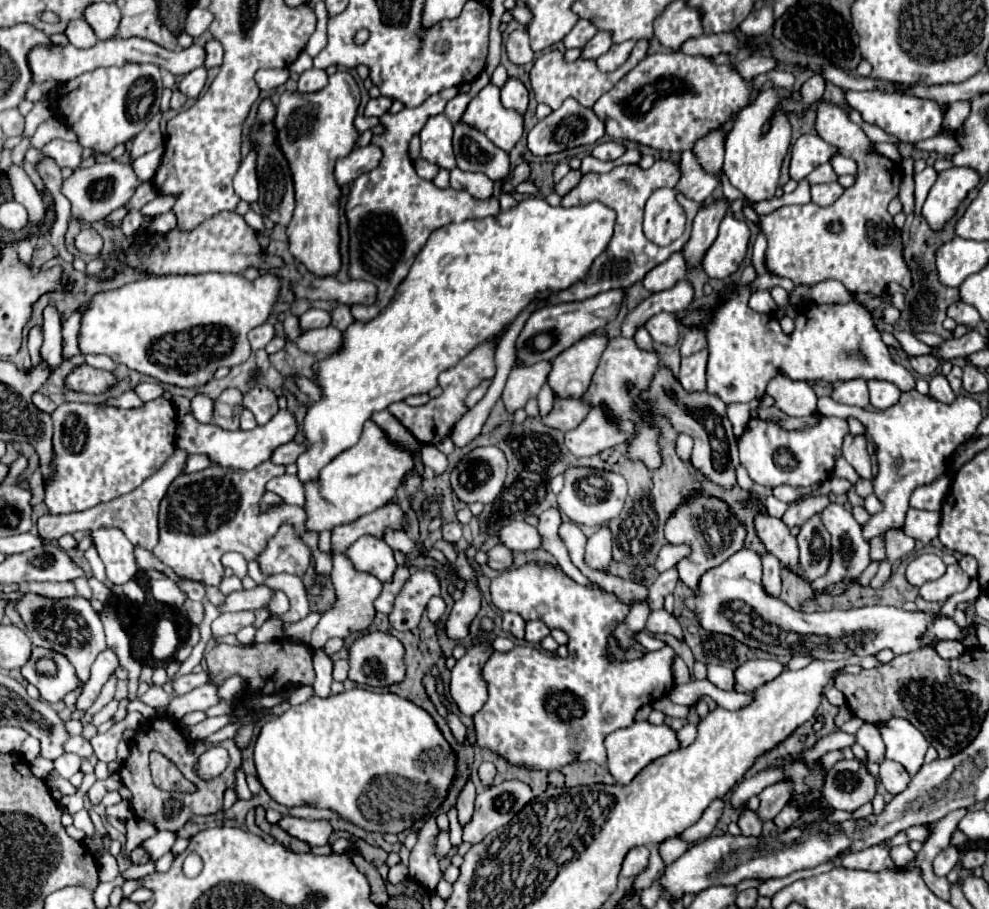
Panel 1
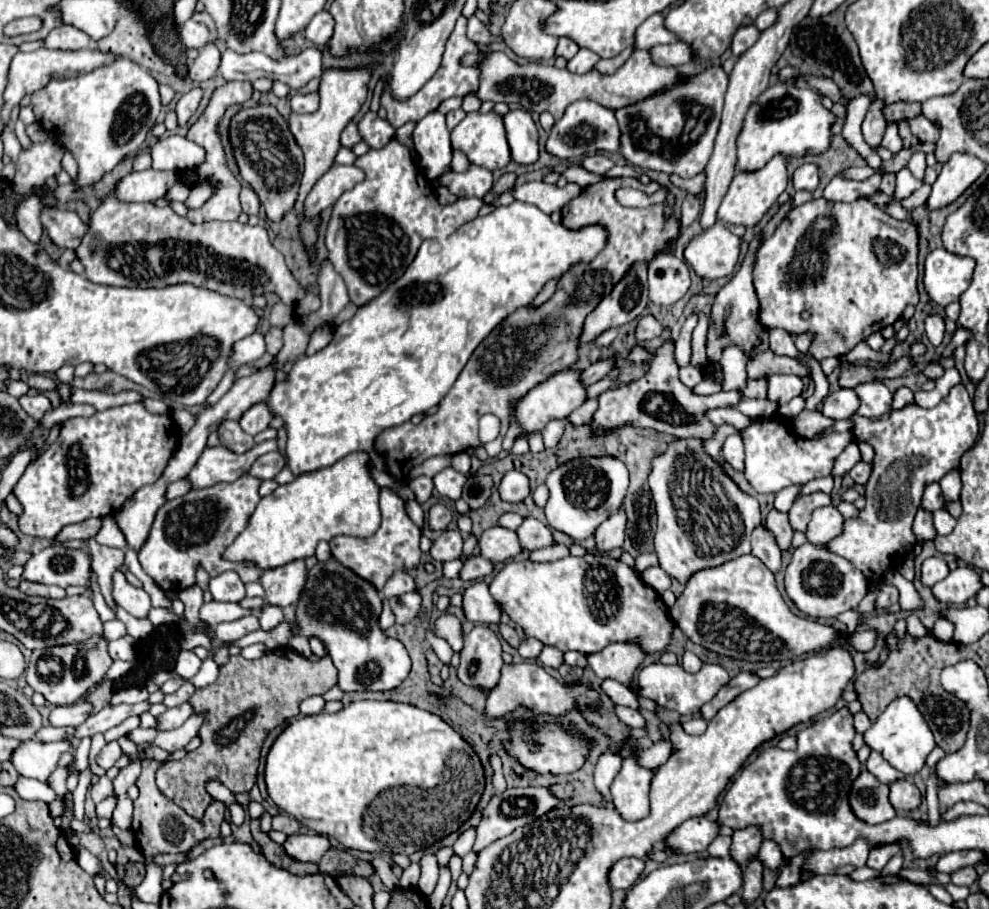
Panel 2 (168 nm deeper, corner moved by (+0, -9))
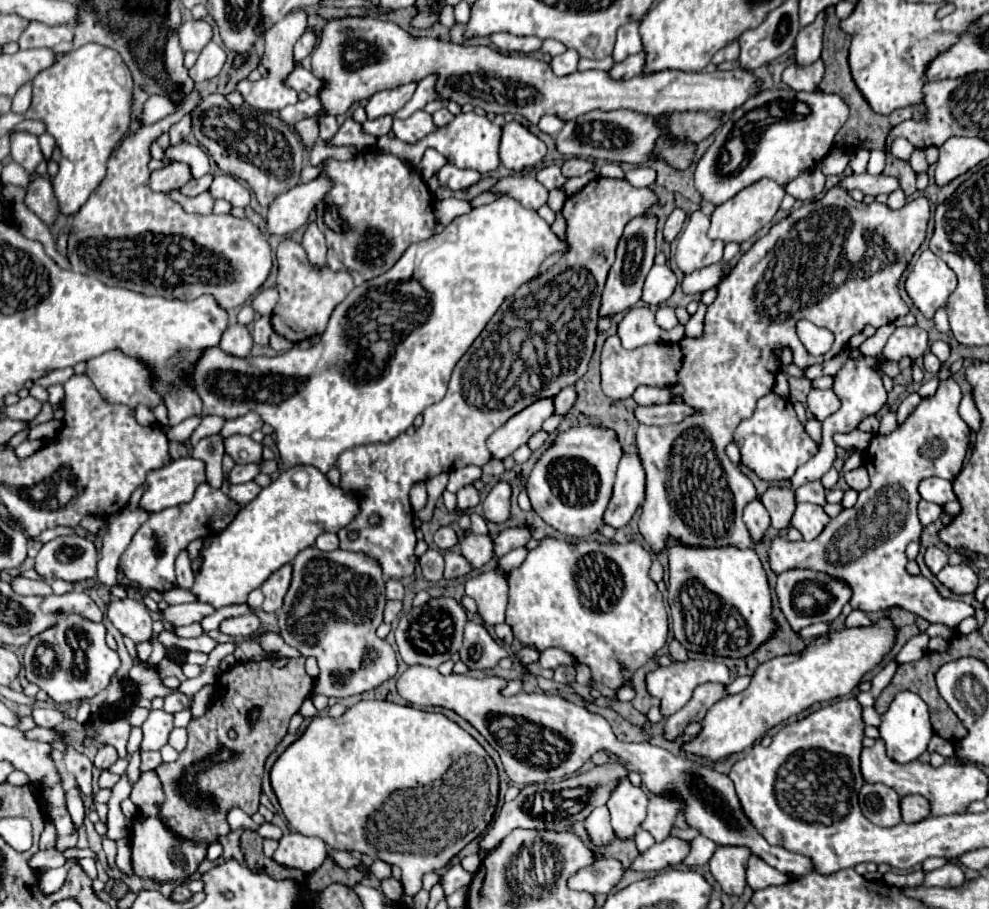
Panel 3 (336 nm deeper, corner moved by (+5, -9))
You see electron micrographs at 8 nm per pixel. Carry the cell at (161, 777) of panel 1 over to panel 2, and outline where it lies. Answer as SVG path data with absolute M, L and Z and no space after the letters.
M291 647L285 649L273 649L265 653L259 659L247 661L241 655L231 655L229 663L219 667L219 677L213 685L205 689L197 689L193 697L189 699L193 713L203 715L203 725L199 731L205 731L205 741L201 745L211 745L211 757L203 749L189 751L181 761L169 761L163 763L157 771L157 785L161 793L165 793L175 805L179 805L187 815L195 819L203 819L205 809L213 803L213 797L207 793L205 785L213 779L221 781L231 793L245 793L251 791L251 787L257 781L257 769L259 769L259 757L265 737L279 725L283 725L287 719L293 719L299 715L299 703L311 695L323 695L337 683L337 669L333 667L331 659L325 655L323 659L311 661Z

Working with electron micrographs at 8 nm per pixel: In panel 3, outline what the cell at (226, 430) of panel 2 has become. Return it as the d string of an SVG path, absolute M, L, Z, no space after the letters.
M232 435L224 439L224 449L234 459L234 463L262 461L262 445L254 443L248 435Z

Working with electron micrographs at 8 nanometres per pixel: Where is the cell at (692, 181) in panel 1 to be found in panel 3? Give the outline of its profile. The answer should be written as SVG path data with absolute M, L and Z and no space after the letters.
M674 209L664 225L664 239L666 241L674 241L674 237L678 237L678 233L682 231L684 227L684 221L686 221L686 213L684 209Z

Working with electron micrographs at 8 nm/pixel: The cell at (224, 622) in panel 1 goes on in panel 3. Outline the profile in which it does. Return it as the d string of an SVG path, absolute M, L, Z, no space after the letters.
M248 611L242 617L232 617L232 619L222 621L218 629L220 633L230 635L230 637L250 637L260 629L260 621L252 611Z

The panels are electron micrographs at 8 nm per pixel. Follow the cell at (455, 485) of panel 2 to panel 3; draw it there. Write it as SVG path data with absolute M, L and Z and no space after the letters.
M468 465L468 467L456 469L456 471L450 473L450 481L448 481L446 491L458 493L464 485L470 485L470 483L474 483L476 479L480 479L480 475L482 475L482 469L476 467L476 465Z

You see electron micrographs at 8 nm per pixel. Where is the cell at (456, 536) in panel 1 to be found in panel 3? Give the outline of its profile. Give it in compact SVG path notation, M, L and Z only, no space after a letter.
M440 527L440 529L434 533L434 543L436 543L436 547L438 547L440 551L452 549L452 547L458 543L454 529L452 529L452 527Z

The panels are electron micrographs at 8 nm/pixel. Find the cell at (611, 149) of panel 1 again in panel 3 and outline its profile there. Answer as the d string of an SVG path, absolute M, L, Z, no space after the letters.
M576 157L576 159L568 159L564 165L562 165L562 173L564 173L564 177L580 177L580 175L584 175L584 173L588 173L588 171L594 171L596 167L594 167L594 163L592 161L586 161L586 159L580 159L580 157Z

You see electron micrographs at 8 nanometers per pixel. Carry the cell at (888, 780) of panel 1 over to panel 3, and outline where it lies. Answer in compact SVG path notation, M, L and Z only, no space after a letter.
M904 795L900 799L900 813L904 823L916 823L930 815L930 805L922 795Z

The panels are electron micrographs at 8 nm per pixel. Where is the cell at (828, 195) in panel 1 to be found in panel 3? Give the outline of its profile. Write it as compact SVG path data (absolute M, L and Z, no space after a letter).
M860 173L860 175L848 175L848 177L840 179L838 187L844 189L844 191L860 189L864 195L874 195L874 197L876 197L876 195L880 195L880 193L890 195L890 193L896 191L900 185L898 185L898 179L894 179L894 177Z

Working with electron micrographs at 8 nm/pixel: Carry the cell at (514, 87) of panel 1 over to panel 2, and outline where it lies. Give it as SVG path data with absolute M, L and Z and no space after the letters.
M523 109L509 111L505 117L511 159L517 165L533 165L539 159L539 133L531 115Z

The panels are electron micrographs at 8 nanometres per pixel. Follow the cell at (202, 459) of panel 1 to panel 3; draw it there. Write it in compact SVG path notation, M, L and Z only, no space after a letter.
M124 509L108 519L108 531L102 543L102 557L98 561L98 579L104 585L116 585L116 567L120 555L128 549L132 535L148 519L148 511Z

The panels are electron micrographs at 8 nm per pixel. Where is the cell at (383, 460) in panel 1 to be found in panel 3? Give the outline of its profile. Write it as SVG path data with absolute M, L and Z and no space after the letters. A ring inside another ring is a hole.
M312 465L286 469L276 481L264 487L254 501L244 505L222 533L212 537L208 549L200 551L204 563L194 579L192 593L198 595L198 601L210 603L214 609L246 603L252 589L260 587L274 571L290 563L302 549L312 547L318 535L338 533L352 523L360 513L360 499L364 497L332 485L328 477ZM298 469L308 473L304 487L298 487L292 479Z

